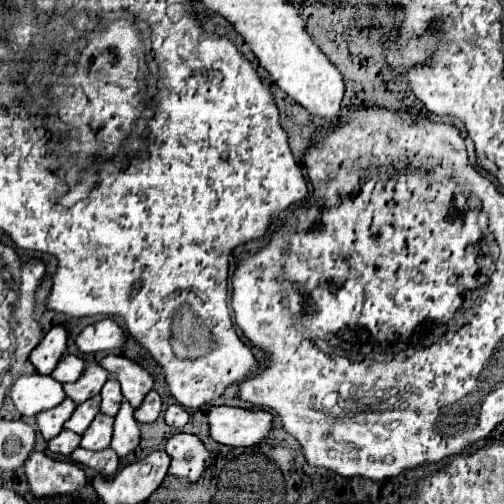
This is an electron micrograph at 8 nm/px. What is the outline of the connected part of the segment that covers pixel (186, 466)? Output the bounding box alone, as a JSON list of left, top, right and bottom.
[166,434,212,482]

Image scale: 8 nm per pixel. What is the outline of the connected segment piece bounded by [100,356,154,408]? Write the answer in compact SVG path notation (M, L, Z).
M106 356L100 360L100 364L120 382L124 398L134 408L142 404L142 398L154 386L154 378L148 374L148 370L126 356Z

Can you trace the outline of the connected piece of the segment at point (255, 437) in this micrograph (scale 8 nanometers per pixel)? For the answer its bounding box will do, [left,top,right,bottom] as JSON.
[208,406,272,446]

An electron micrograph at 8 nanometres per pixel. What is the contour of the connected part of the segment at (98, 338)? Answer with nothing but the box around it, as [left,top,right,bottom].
[76,318,126,354]

